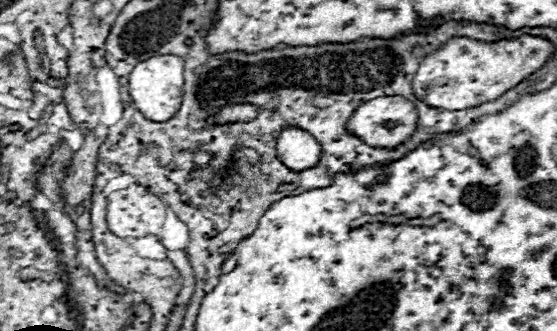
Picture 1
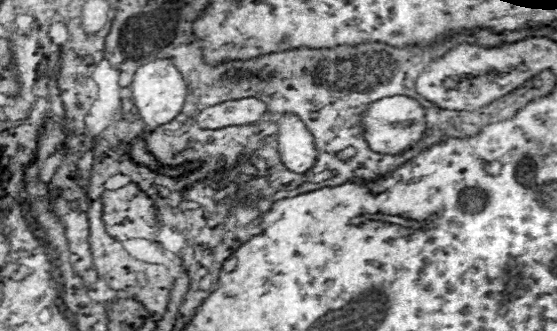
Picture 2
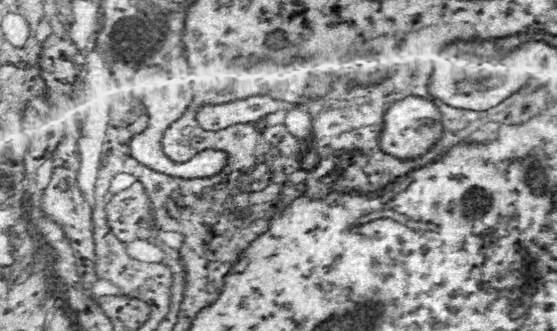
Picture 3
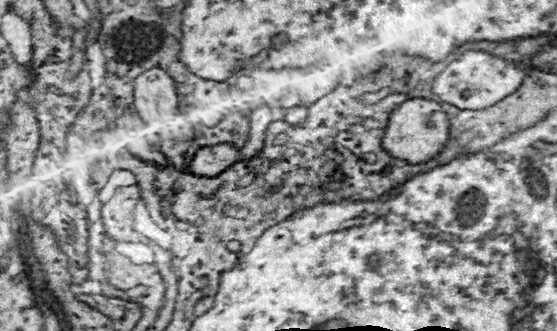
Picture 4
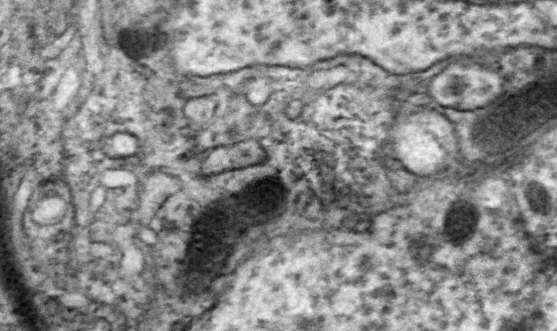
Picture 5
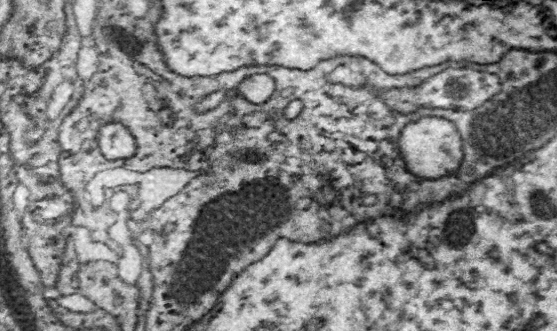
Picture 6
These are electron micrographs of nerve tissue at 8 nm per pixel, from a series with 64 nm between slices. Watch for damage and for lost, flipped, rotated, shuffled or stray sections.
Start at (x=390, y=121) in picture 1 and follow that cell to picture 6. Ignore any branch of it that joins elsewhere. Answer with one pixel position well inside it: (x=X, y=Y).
(x=432, y=148)

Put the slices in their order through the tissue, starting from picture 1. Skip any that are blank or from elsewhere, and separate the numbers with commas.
1, 2, 3, 4, 5, 6

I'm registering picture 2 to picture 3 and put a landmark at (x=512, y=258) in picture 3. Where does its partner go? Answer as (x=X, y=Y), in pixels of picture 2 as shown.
(x=504, y=259)

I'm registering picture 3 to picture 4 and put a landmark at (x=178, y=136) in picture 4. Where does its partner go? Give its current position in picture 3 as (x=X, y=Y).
(x=182, y=140)

